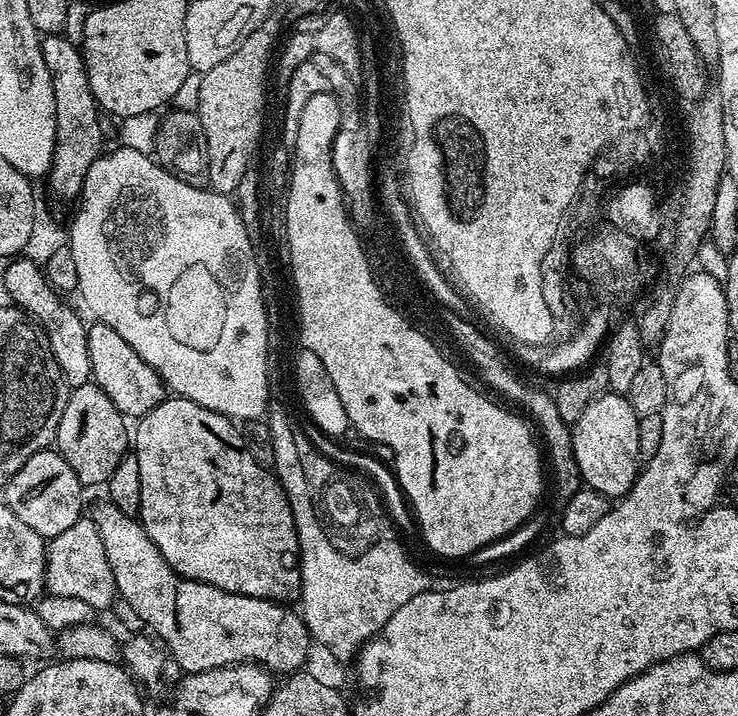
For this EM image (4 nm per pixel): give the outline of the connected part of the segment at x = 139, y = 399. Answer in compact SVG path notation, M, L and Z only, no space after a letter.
M99 322L88 324L88 349L90 350L90 370L92 380L104 391L106 398L118 406L125 418L145 416L154 406L158 406L166 398L164 381L110 326Z

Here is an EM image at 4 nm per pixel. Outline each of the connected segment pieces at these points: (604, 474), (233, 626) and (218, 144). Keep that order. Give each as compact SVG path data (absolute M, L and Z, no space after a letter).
M609 390L602 398L590 402L590 406L586 406L586 414L582 414L582 418L578 418L578 422L571 425L574 458L578 462L581 481L598 494L609 498L622 498L632 489L642 464L638 450L640 416L628 399L627 395Z
M101 500L101 504L93 506L90 518L98 530L98 538L102 538L102 547L106 549L106 562L110 562L110 574L114 574L119 599L130 602L130 607L138 613L138 618L142 618L145 627L162 638L167 646L165 649L170 656L172 654L181 673L205 672L231 664L255 662L273 673L291 674L307 665L304 663L308 660L308 647L313 647L314 641L304 624L303 615L295 607L284 602L227 592L201 580L187 580L168 565L166 558L162 558L158 546L154 546L139 519L122 514L111 500Z
M257 30L246 37L218 66L203 73L200 78L200 93L196 115L202 122L202 130L208 143L208 183L207 187L214 192L235 193L247 168L254 164L252 155L260 144L260 135L264 132L264 83L268 80L268 43L272 36L265 30Z

